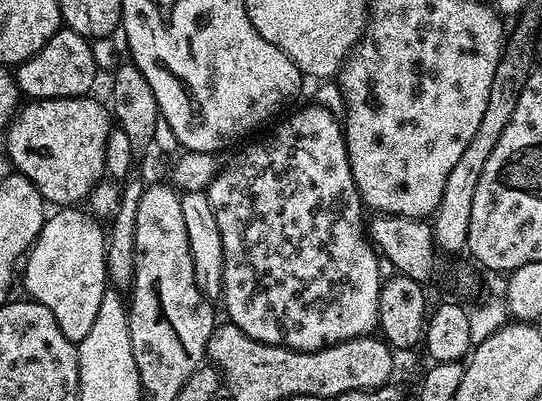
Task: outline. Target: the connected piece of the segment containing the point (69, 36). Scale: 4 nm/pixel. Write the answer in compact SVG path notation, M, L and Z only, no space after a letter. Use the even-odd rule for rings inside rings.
M59 29L36 54L16 67L16 82L23 96L36 99L77 99L91 94L94 78L100 74L92 57L91 40L69 29Z

